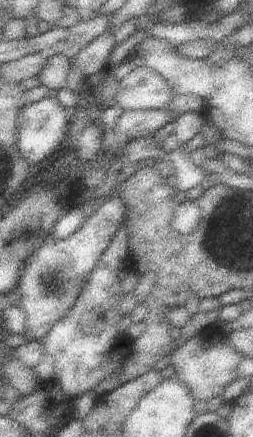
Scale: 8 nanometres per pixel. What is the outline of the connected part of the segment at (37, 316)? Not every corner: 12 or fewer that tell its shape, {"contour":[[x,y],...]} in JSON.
{"contour":[[111,195],[17,283],[25,343],[69,313],[127,211]]}

